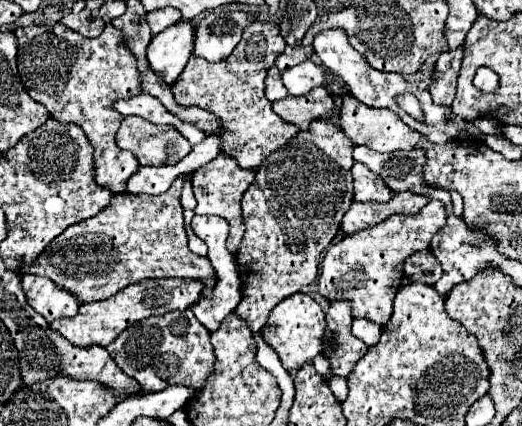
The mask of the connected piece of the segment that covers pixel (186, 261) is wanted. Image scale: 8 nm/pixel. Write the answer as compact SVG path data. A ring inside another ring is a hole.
M183 175L177 177L171 189L167 189L161 195L131 195L131 193L113 195L109 205L101 213L65 229L41 251L41 255L31 265L21 265L17 273L19 275L33 273L39 277L47 277L61 289L73 293L77 301L109 299L111 295L119 293L131 283L139 283L143 279L161 279L161 277L187 277L187 279L205 281L203 295L209 297L215 287L215 281L211 281L211 277L215 277L215 269L207 257L195 255L187 247L187 233L183 227L183 207L179 203L181 181Z

